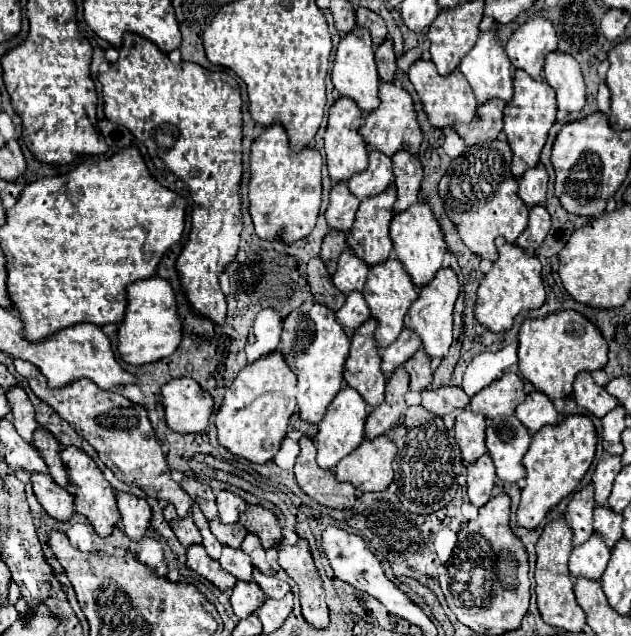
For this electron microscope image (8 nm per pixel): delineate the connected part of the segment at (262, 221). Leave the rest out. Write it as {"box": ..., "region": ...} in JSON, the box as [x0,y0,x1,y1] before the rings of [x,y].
{"box":[249,122,323,244],"region":[[[275,122],[261,132],[251,146],[249,182],[249,212],[255,224],[255,234],[261,240],[283,240],[291,244],[311,234],[321,208],[321,166],[323,156],[317,148],[291,148],[283,124]]]}

